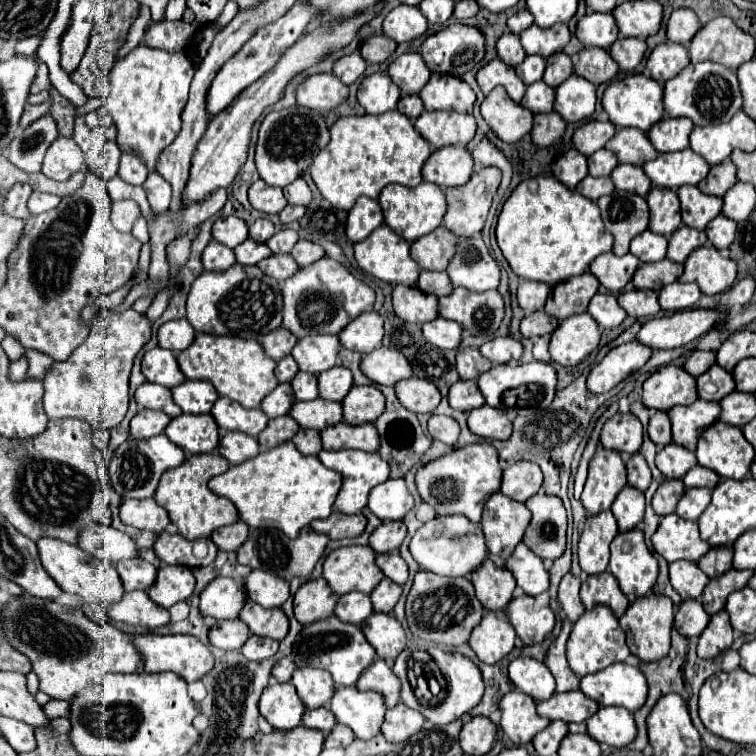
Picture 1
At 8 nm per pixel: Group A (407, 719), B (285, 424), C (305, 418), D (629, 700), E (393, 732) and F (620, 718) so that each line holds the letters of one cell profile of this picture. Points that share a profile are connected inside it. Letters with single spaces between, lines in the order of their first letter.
A E
B
C
D
F

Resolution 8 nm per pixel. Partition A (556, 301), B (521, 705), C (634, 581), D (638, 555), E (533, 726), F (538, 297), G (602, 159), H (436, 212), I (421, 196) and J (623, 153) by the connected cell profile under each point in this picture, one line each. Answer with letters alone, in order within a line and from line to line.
A
B E
C D
F
G
H I
J

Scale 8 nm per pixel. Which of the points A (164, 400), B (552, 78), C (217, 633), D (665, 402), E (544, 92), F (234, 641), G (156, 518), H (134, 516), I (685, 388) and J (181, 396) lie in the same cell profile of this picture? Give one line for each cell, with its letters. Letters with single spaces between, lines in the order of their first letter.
A
B
C F
D I
E
G H
J

